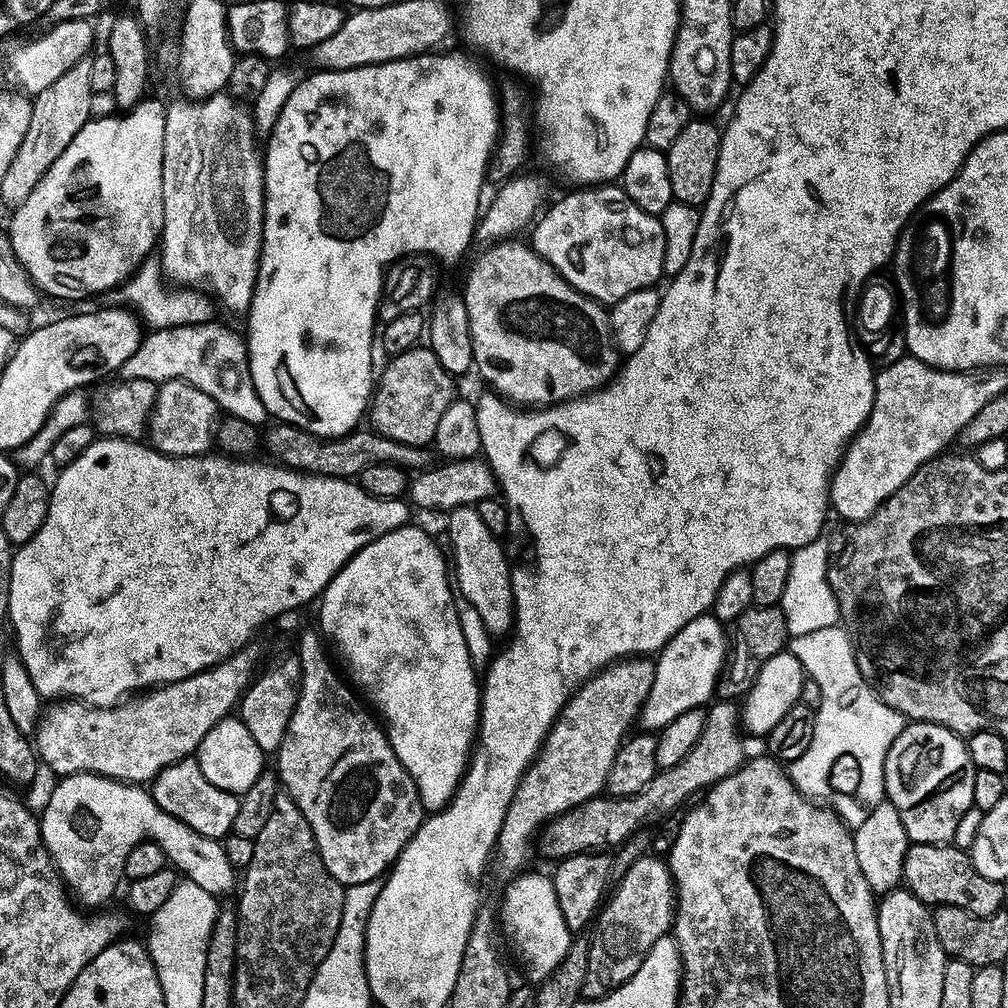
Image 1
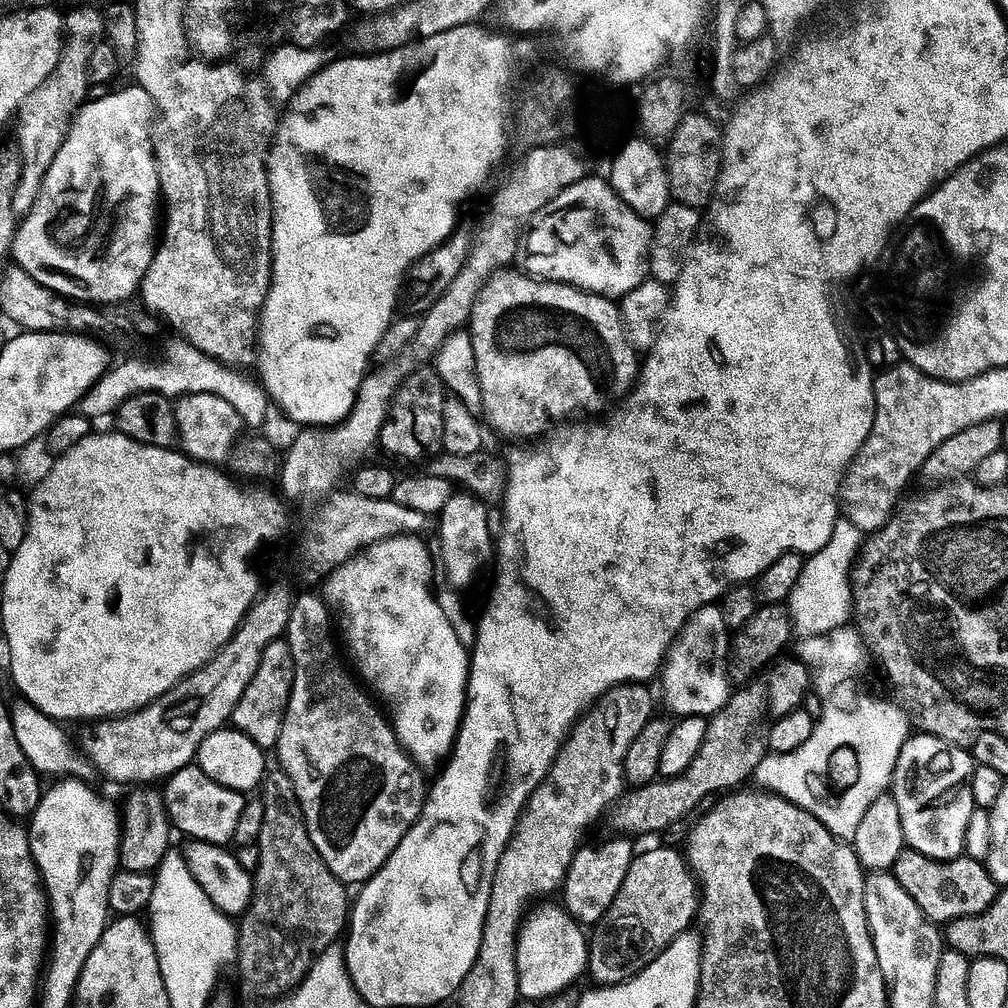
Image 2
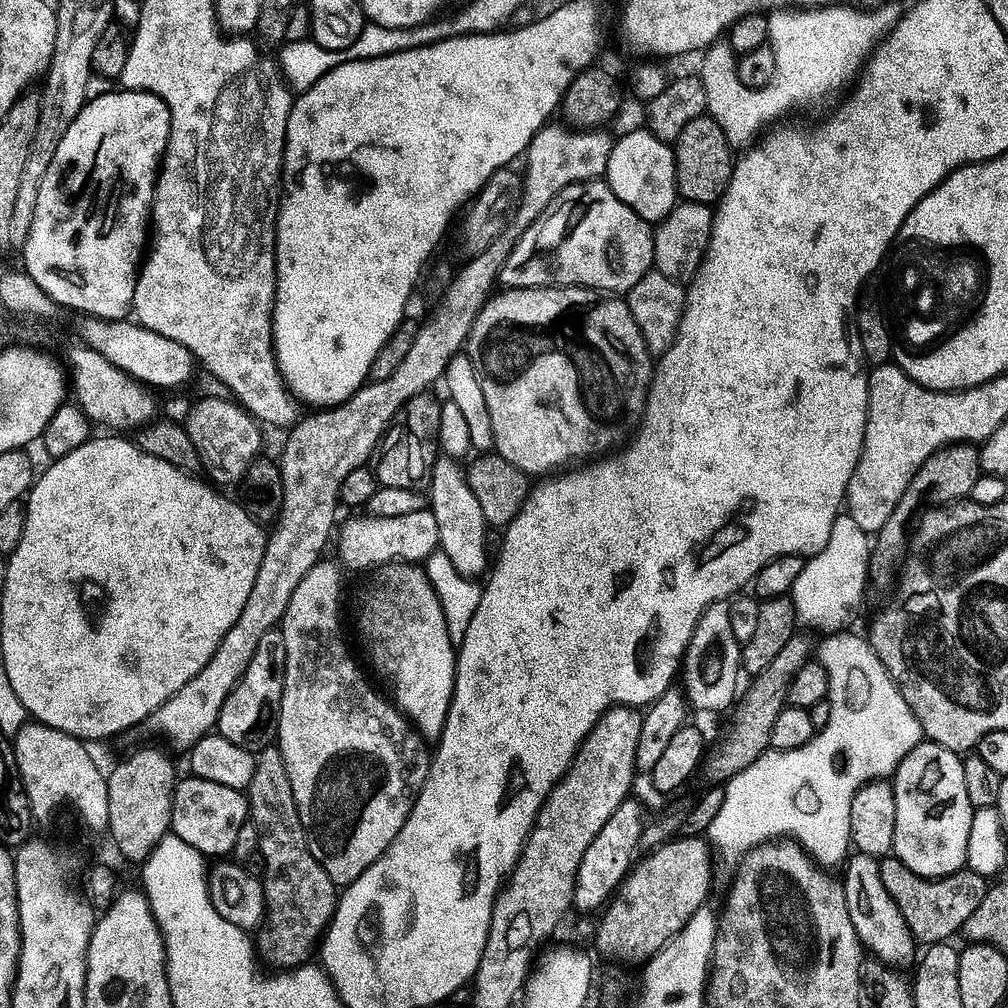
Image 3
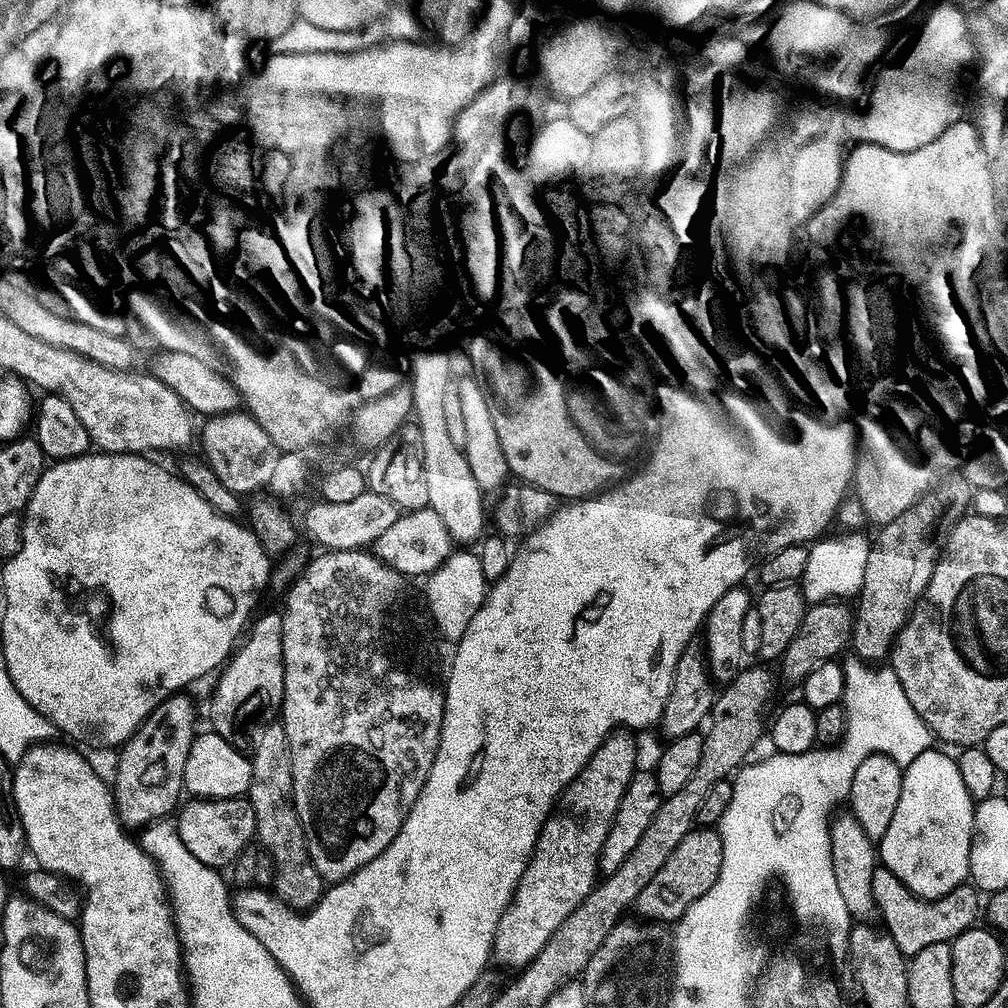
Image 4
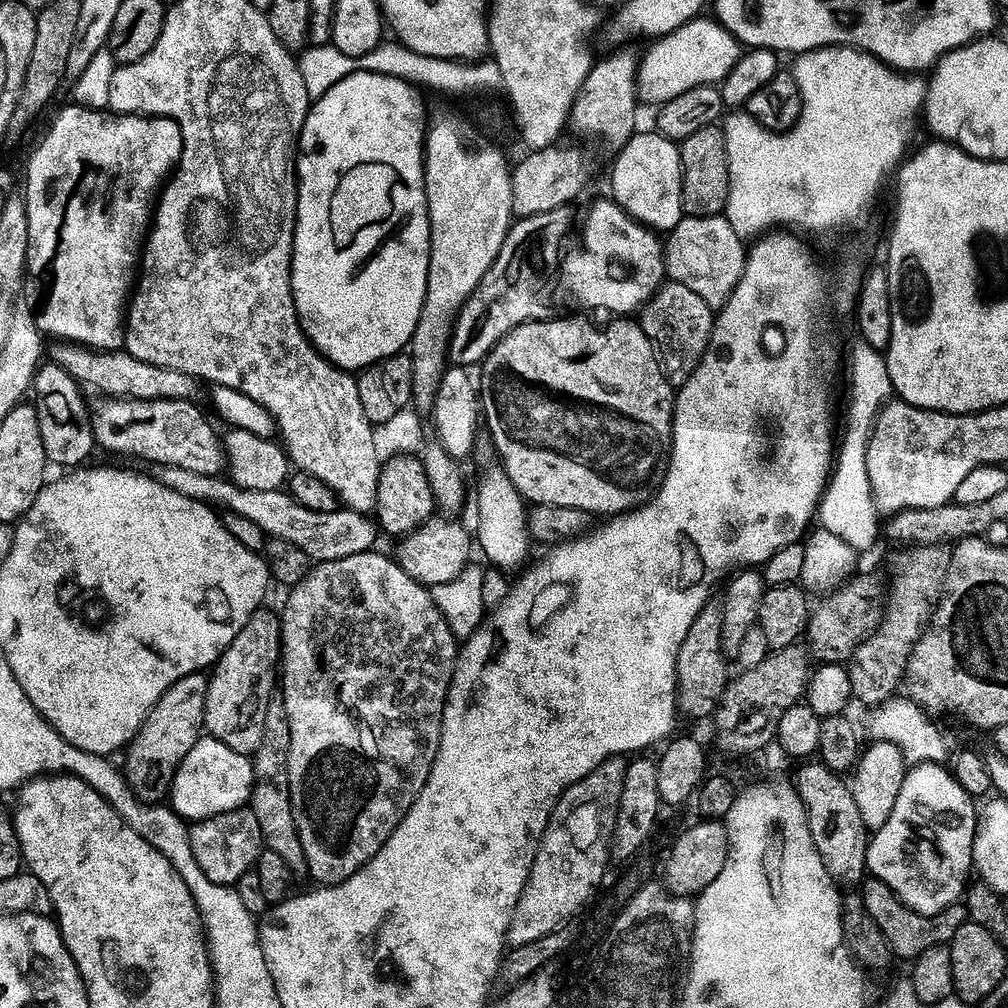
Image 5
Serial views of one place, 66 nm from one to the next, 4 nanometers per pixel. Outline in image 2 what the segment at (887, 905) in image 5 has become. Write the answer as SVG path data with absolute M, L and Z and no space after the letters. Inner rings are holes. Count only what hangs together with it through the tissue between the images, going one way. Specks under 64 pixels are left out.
M905 850L895 864L894 875L902 890L906 890L906 894L910 894L914 902L918 902L926 919L937 926L947 926L958 918L970 918L982 914L996 901L998 885L994 882L994 878L981 861L972 860L967 854L958 860L931 860L917 852Z

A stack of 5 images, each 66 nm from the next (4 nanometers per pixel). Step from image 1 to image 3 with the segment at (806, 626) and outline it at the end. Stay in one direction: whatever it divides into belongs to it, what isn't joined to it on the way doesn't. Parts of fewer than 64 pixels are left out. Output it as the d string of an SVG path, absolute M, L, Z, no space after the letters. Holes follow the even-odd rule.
M841 514L835 520L832 539L826 550L805 563L801 577L790 593L797 621L801 625L830 628L826 630L840 630L854 621L862 608L866 584L868 586L870 582L871 553L869 533L862 530L851 514Z

